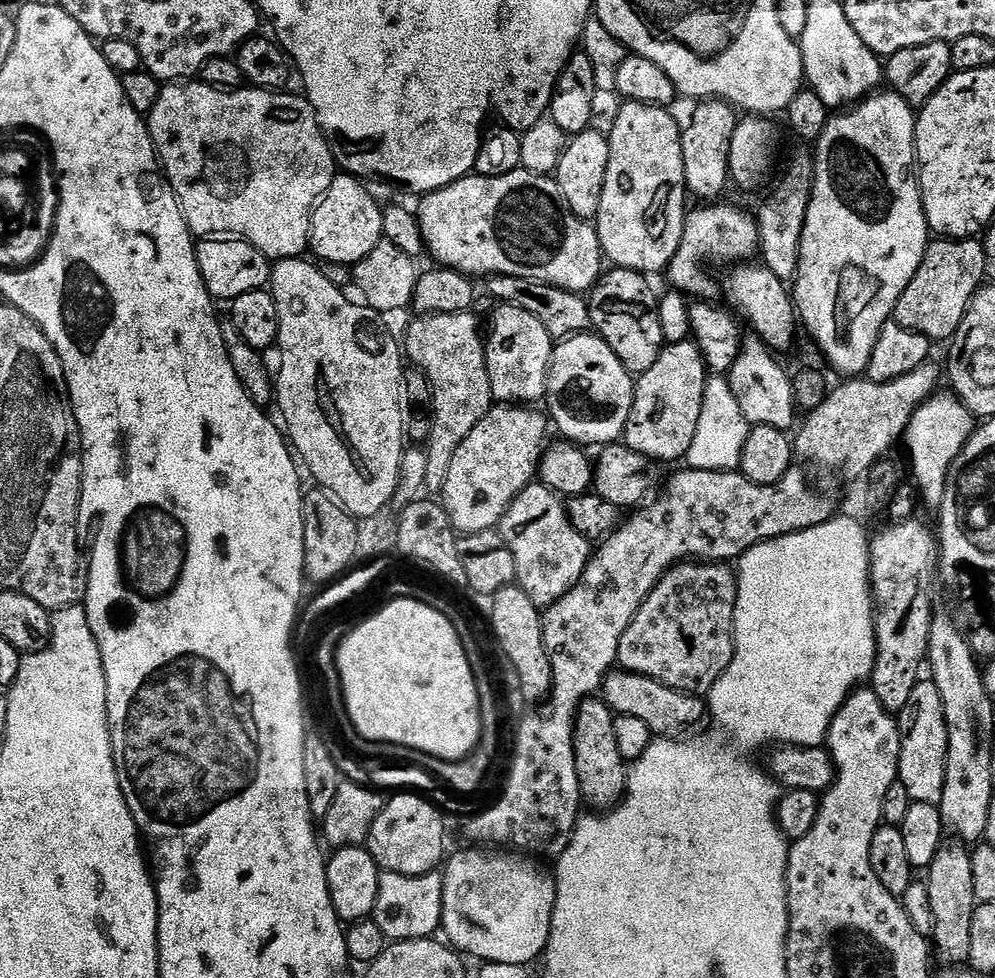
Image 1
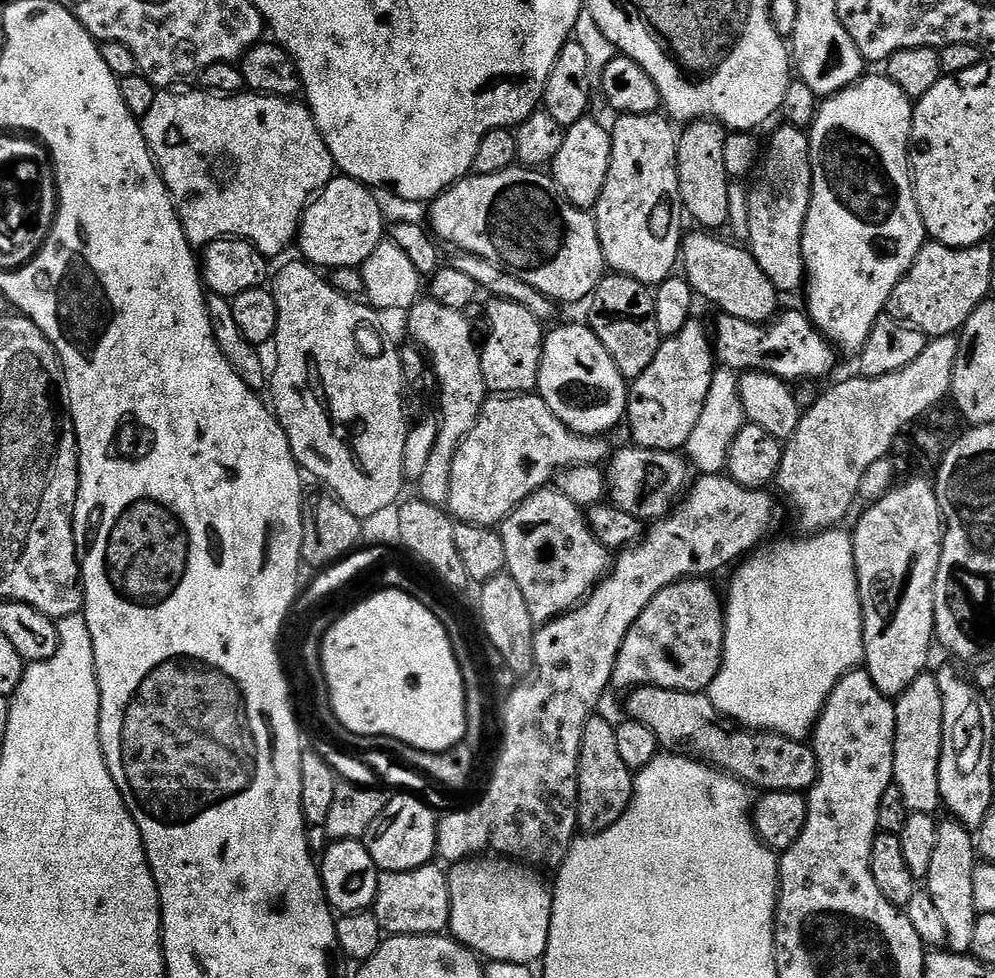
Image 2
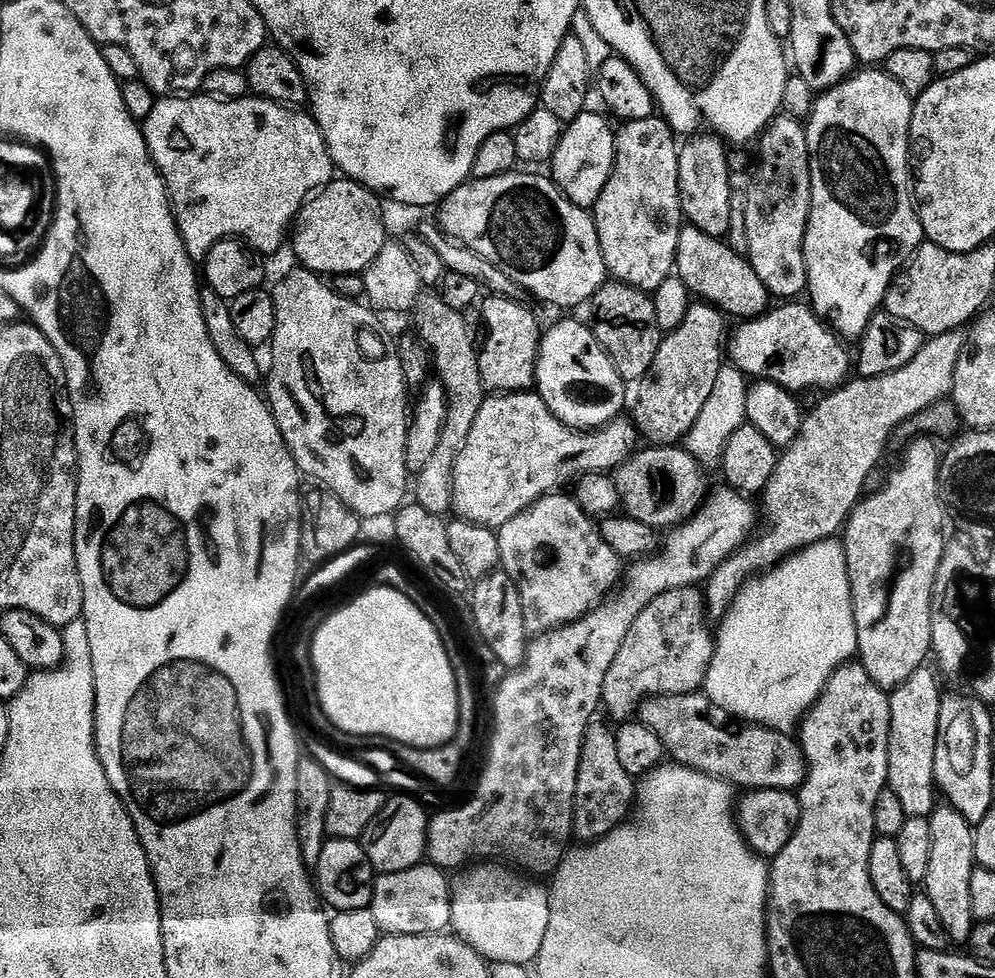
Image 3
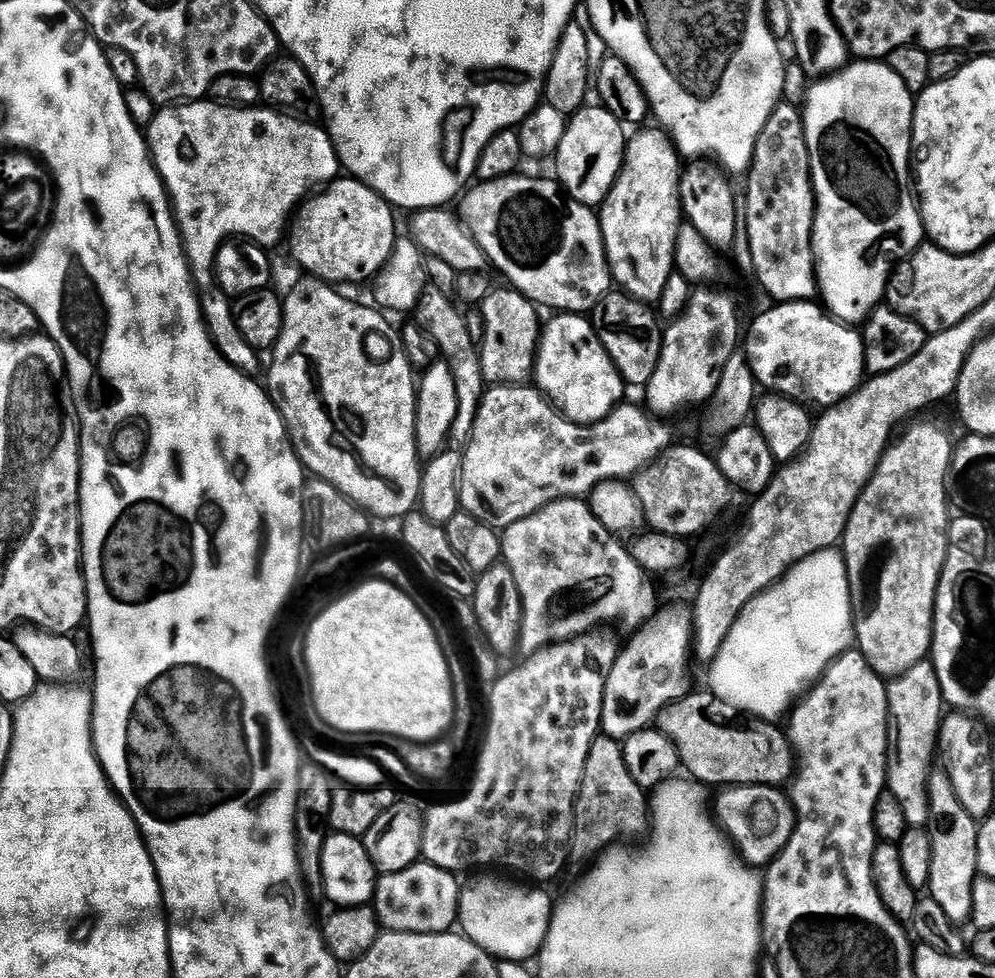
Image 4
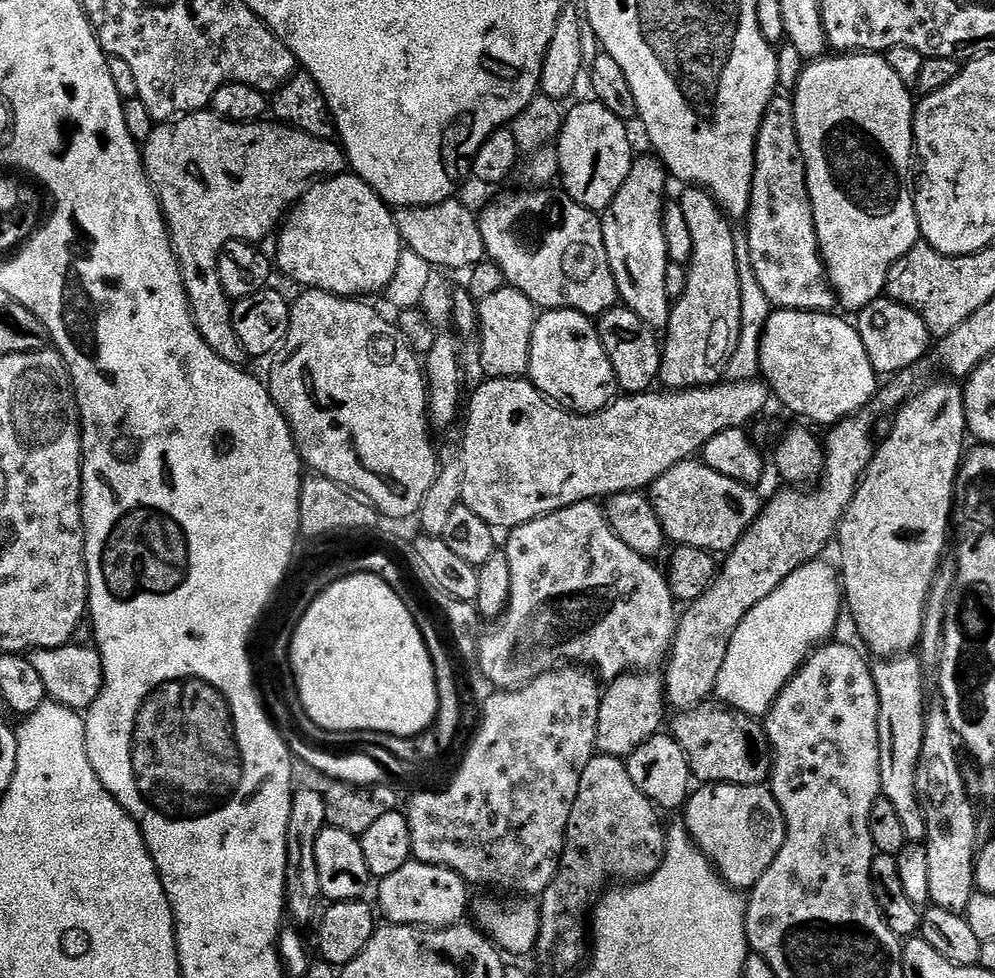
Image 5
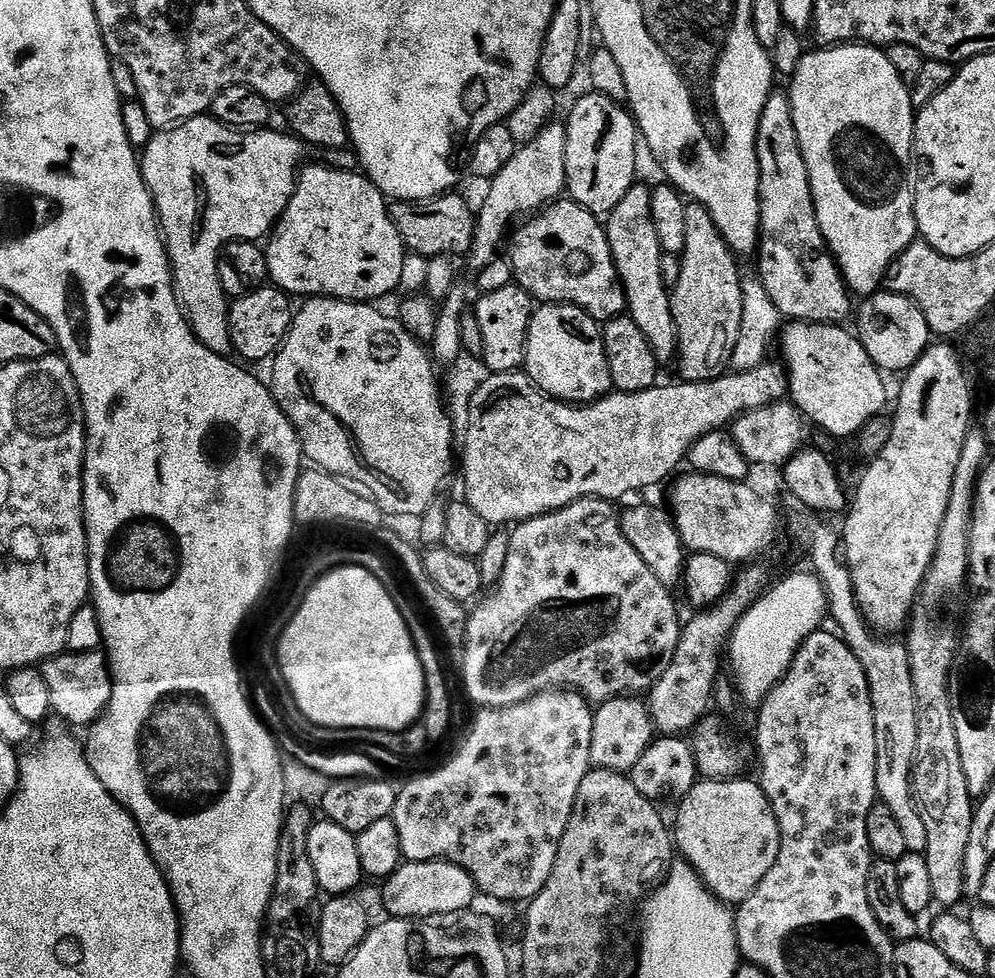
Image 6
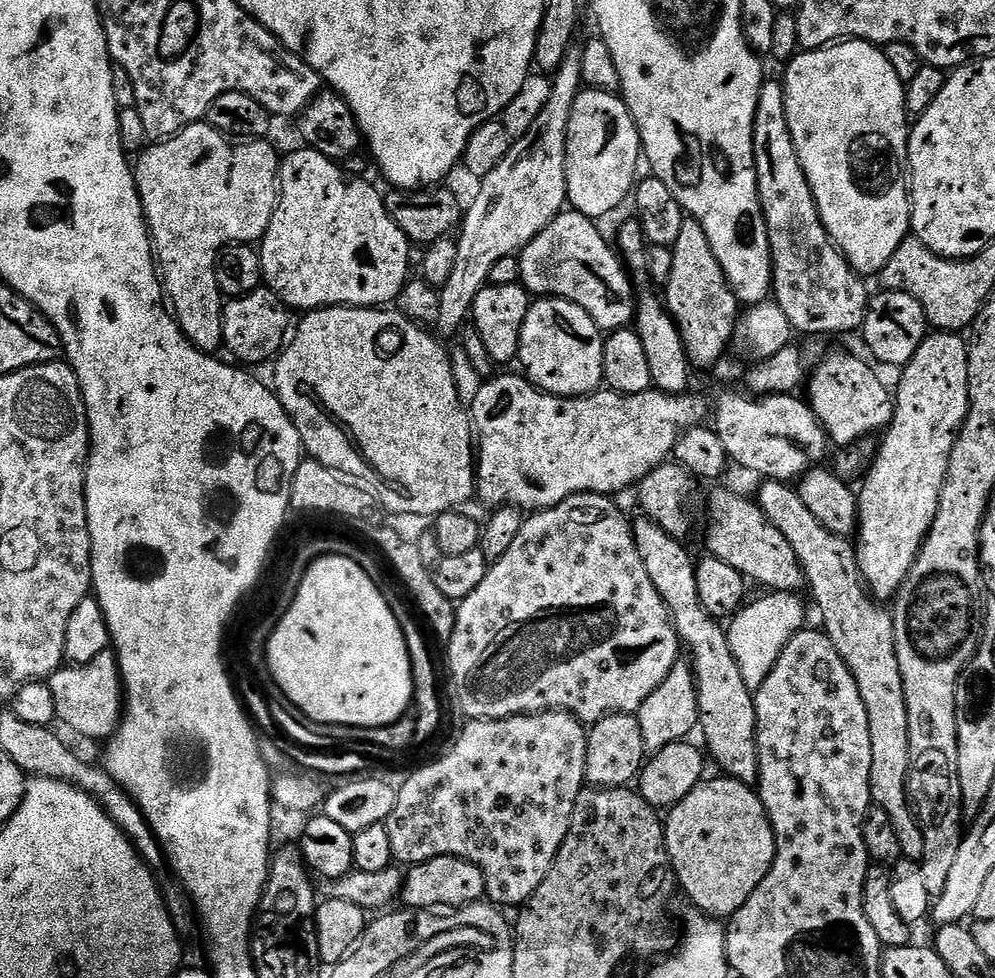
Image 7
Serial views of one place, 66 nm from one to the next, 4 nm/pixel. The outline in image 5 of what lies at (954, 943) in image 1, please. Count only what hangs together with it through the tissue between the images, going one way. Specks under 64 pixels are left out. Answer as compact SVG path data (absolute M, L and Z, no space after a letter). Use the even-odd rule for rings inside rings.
M943 703L929 707L924 713L924 741L916 771L916 802L924 817L926 847L930 862L929 901L942 910L967 913L976 883L976 812L968 801L964 778L956 762L952 724L944 713Z

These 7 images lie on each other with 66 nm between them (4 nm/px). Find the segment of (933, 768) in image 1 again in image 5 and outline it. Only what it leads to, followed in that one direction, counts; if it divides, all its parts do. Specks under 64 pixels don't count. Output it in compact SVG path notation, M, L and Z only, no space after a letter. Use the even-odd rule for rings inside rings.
M905 654L903 656L894 656L891 658L880 658L872 664L872 677L876 683L878 698L880 699L880 714L883 723L886 725L887 739L888 736L892 739L892 757L890 757L889 760L887 757L886 763L882 768L882 792L896 807L905 829L916 838L925 835L924 817L920 815L919 811L913 810L917 807L916 771L918 770L918 762L922 754L922 742L924 741L924 713L926 711L926 703L924 704L924 680L920 670L919 659L921 660L919 655Z

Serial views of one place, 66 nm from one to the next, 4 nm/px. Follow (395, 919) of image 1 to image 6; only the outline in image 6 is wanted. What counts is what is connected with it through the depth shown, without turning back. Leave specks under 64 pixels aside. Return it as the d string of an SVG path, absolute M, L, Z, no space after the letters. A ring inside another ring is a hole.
M427 860L426 862L401 863L400 867L397 868L393 876L390 876L387 880L383 881L382 888L384 888L384 908L388 911L387 915L397 920L419 920L421 922L428 922L433 918L440 918L436 916L448 916L447 918L452 918L457 914L467 913L469 909L471 909L468 907L471 906L472 899L474 899L475 896L478 896L478 889L476 887L476 883L474 882L474 878L470 878L470 874L466 874L466 870L462 870L462 866L451 864L449 860Z

